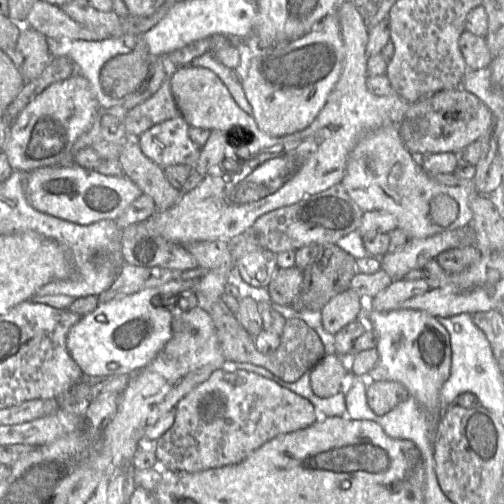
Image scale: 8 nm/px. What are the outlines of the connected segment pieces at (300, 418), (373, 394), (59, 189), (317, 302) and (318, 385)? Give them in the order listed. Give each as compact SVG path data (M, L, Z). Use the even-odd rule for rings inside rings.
M238 369L215 370L180 400L175 413L171 428L157 439L156 458L166 471L189 473L237 464L276 436L309 427L320 417L308 399L259 374Z
M374 381L367 389L367 403L377 416L383 416L410 397L408 389L396 381Z
M75 163L35 169L28 173L26 181L26 197L35 210L78 224L115 220L142 194L141 189L126 176L104 175Z
M326 243L320 245L317 256L303 273L303 282L294 307L305 316L320 312L333 297L349 289L351 280L357 274L356 259L335 243Z
M326 354L310 371L313 392L327 398L343 391L349 375L348 361L337 354Z

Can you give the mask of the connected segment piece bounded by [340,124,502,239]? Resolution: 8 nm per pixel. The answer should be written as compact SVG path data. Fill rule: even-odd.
M385 125L361 138L349 153L345 175L340 183L350 198L364 211L382 210L393 214L398 221L398 229L402 230L409 238L427 238L444 231L457 230L470 226L473 213L470 208L470 195L490 195L502 185L502 166L498 155L494 158L483 184L483 193L478 193L472 182L459 186L446 186L434 180L421 166L419 158L405 147L398 131L398 125ZM447 195L458 205L458 215L453 223L447 227L436 224L431 218L431 201L439 196Z

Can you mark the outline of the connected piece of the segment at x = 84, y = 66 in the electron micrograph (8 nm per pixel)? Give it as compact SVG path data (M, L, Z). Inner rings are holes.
M108 38L103 40L59 40L49 39L49 49L52 57L68 57L76 65L77 72L89 82L99 107L118 107L126 100L107 95L101 86L100 71L105 62L111 58L127 54L132 49L125 46L123 38Z

